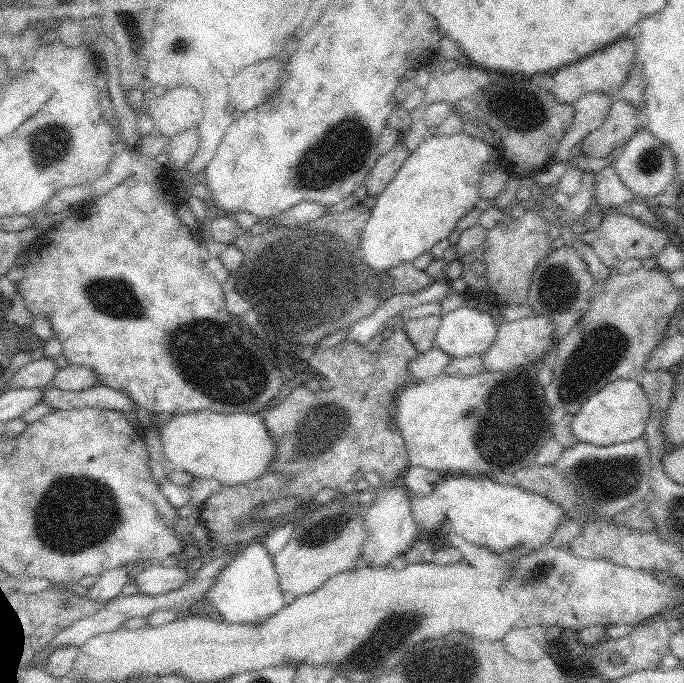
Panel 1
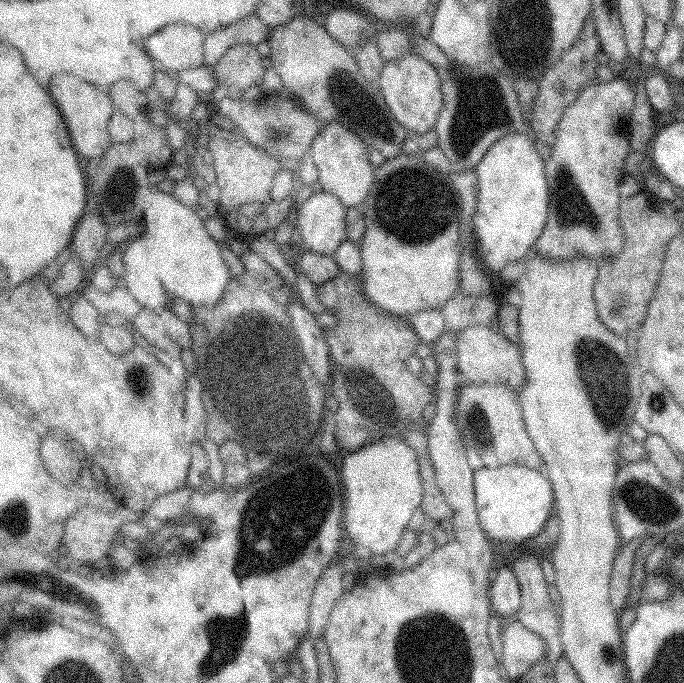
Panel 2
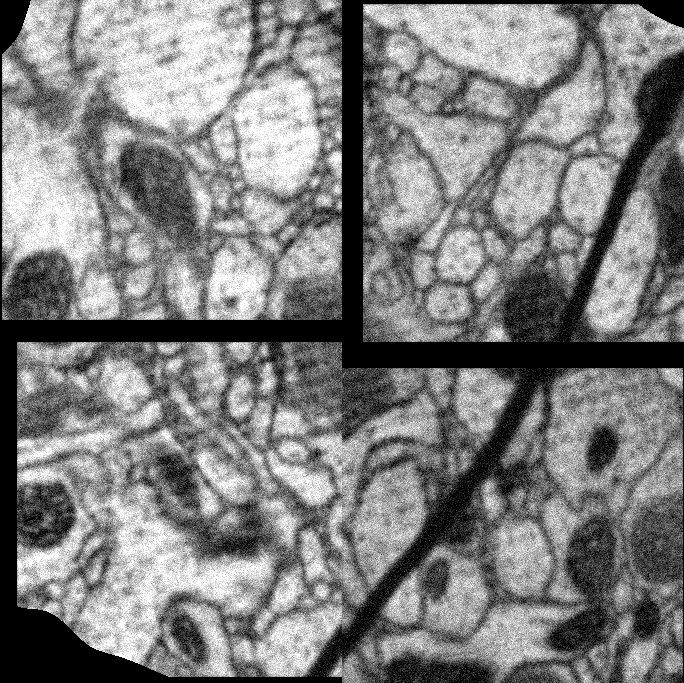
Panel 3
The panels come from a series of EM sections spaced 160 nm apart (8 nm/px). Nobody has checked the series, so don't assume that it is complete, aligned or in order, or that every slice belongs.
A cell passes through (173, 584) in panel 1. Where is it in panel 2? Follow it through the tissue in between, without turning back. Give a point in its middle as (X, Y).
(506, 593)

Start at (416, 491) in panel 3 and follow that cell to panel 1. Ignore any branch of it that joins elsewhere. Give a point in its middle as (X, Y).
(235, 451)

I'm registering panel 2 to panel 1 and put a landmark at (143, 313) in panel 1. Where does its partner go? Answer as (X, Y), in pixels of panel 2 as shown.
(239, 572)

